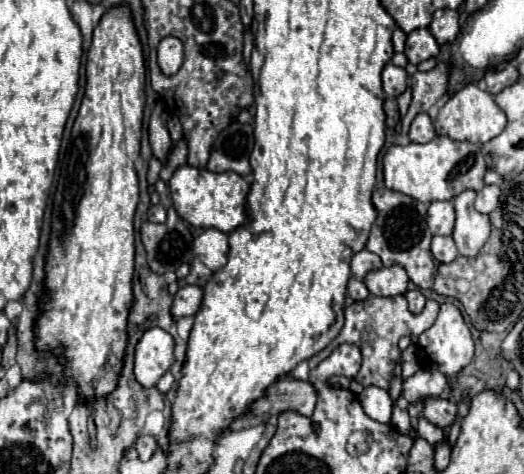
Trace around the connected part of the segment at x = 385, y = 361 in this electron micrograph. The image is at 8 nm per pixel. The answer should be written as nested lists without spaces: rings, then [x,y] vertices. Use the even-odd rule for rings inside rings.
[[[368,296],[366,300],[354,302],[350,306],[346,306],[344,310],[344,328],[340,330],[340,334],[330,342],[330,346],[326,346],[322,352],[318,352],[314,358],[308,360],[310,366],[316,368],[316,364],[320,364],[334,348],[338,348],[340,344],[354,344],[360,348],[362,352],[362,368],[356,374],[356,382],[360,382],[362,386],[380,386],[384,388],[390,398],[394,400],[394,412],[392,412],[392,424],[400,430],[400,432],[408,432],[410,430],[410,420],[406,410],[400,410],[396,400],[402,394],[402,360],[400,360],[400,350],[398,350],[398,340],[402,336],[410,336],[410,334],[422,334],[424,330],[428,330],[438,314],[438,302],[426,302],[424,310],[420,314],[412,314],[408,310],[406,298],[404,296],[390,296],[390,298],[382,298],[382,296]]]

